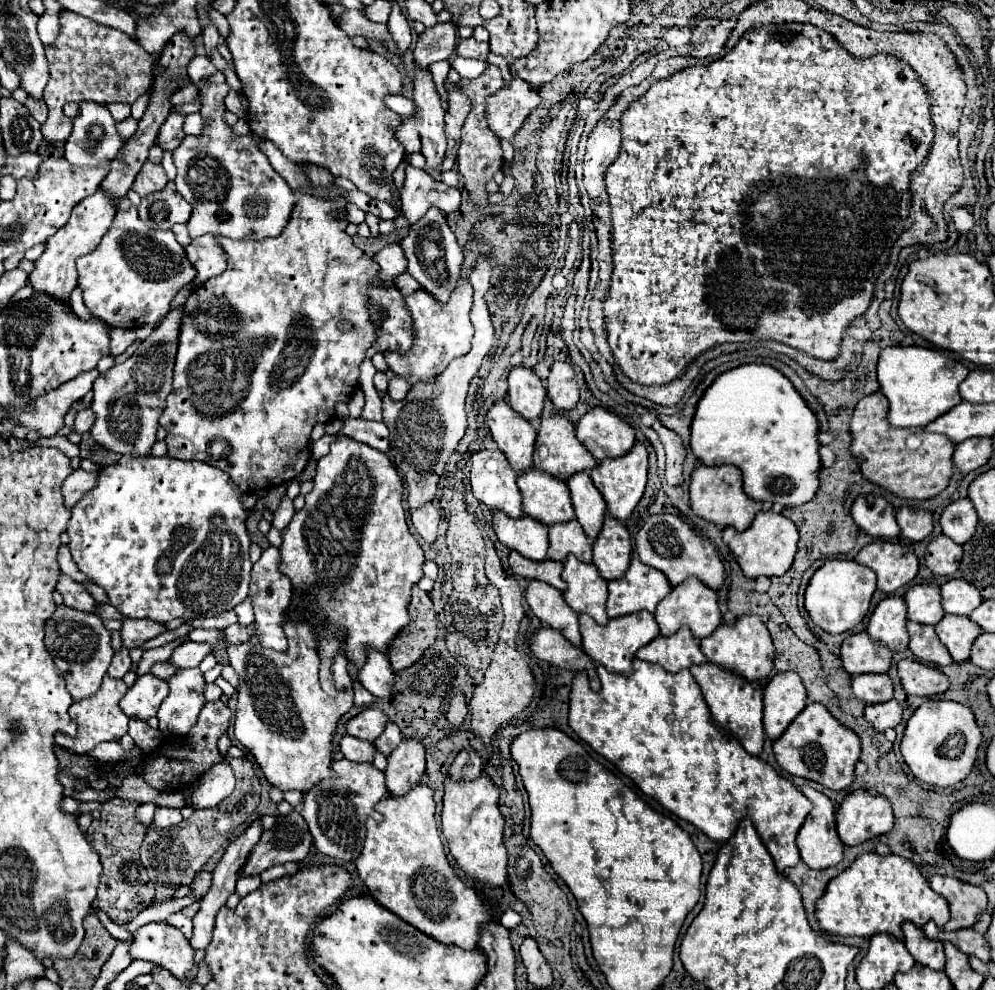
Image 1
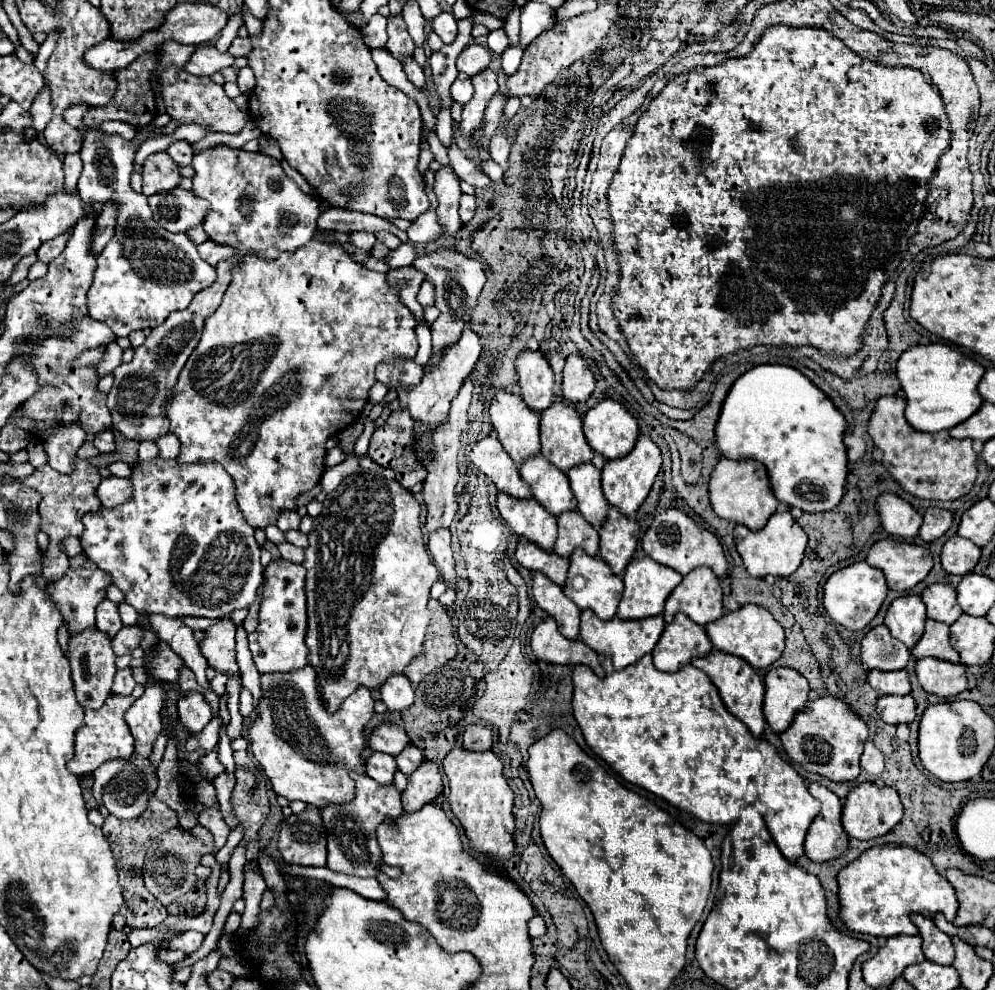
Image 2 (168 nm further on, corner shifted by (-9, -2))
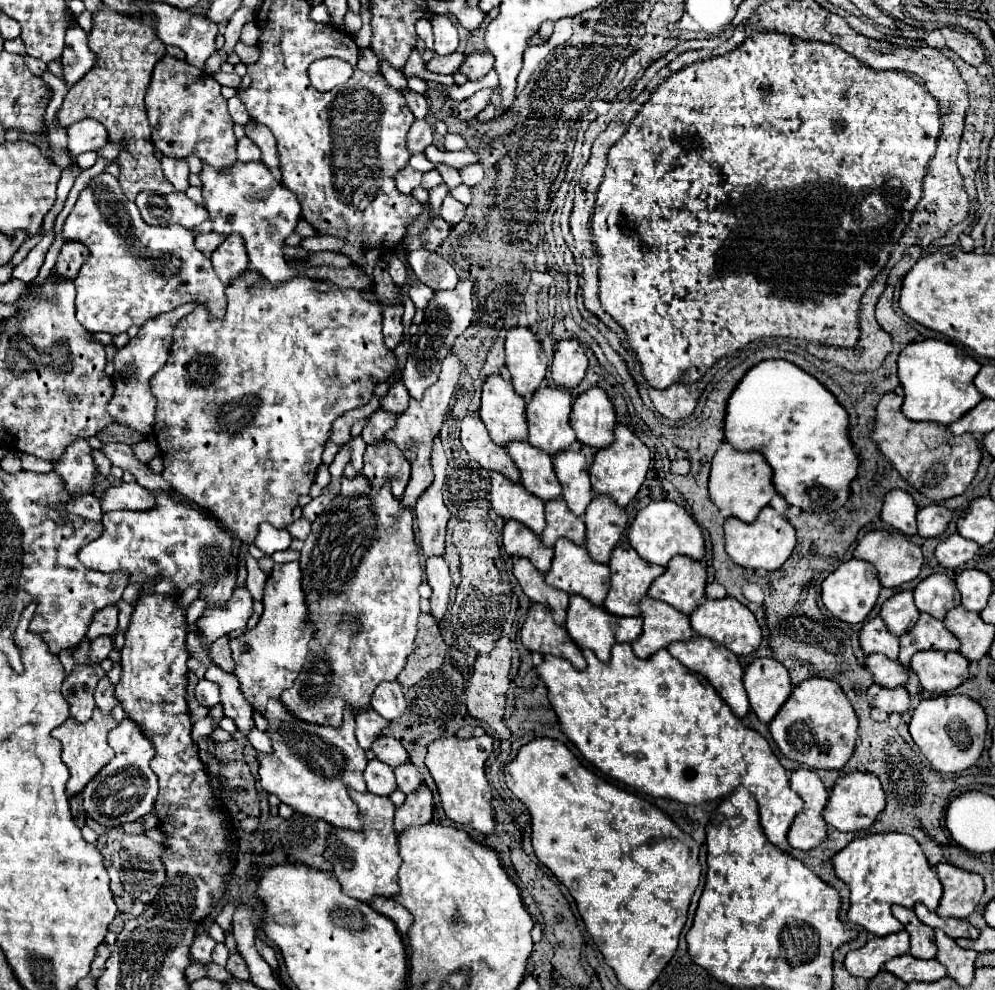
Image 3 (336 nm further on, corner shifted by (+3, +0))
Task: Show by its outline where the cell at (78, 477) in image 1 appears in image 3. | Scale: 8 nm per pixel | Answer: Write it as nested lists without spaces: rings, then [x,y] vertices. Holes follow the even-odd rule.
[[[121,483],[111,487],[103,501],[101,507],[103,511],[117,511],[117,509],[131,509],[131,511],[149,511],[155,505],[155,497],[153,493],[149,493],[147,489],[143,489],[137,483]]]

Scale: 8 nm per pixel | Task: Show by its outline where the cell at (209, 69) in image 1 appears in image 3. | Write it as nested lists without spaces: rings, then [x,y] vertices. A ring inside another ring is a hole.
[[[217,73],[215,79],[221,83],[221,85],[227,85],[227,87],[241,87],[241,77],[237,73]]]

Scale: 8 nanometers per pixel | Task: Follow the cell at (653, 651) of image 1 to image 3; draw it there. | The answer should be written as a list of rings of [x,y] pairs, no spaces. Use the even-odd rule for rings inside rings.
[[[647,595],[641,599],[639,607],[643,619],[643,633],[641,637],[637,637],[637,641],[631,643],[637,657],[647,659],[673,641],[689,641],[695,637],[689,615],[677,611],[675,607]]]

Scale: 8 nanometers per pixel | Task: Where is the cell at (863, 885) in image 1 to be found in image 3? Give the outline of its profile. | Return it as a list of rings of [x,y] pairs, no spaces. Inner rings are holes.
[[[891,831],[857,837],[833,857],[833,865],[837,877],[851,889],[849,919],[873,935],[891,935],[903,929],[903,925],[893,917],[891,905],[899,903],[911,909],[915,903],[923,903],[929,911],[935,911],[943,895],[941,881],[929,865],[921,845],[905,833]]]

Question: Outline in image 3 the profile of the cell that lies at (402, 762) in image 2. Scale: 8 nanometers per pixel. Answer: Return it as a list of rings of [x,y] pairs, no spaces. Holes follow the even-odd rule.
[[[403,763],[401,767],[397,767],[397,769],[395,769],[395,777],[397,777],[399,789],[401,789],[405,795],[417,791],[417,789],[423,785],[421,773],[419,773],[417,769],[413,769],[411,763]]]

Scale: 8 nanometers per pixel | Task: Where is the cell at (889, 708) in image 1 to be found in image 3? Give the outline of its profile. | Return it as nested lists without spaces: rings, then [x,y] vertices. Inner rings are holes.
[[[873,683],[867,691],[867,699],[871,707],[879,707],[887,713],[905,713],[909,709],[909,693],[905,687],[885,689],[883,685]]]

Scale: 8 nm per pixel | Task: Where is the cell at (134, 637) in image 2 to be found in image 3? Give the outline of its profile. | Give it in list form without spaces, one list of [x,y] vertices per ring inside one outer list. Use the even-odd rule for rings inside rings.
[[[97,637],[91,641],[91,647],[89,647],[89,663],[101,663],[103,659],[109,657],[109,651],[111,651],[111,639],[109,637]]]

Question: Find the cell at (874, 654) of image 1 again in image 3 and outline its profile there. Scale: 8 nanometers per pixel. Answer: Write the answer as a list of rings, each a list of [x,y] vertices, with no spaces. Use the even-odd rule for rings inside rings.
[[[881,617],[871,619],[859,635],[861,647],[865,651],[865,655],[871,653],[883,653],[889,659],[897,659],[899,653],[899,637],[893,637],[893,633],[887,631],[887,625],[883,623]]]

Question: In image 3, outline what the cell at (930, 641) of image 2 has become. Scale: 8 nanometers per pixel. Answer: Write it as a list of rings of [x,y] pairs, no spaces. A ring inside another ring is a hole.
[[[921,613],[919,621],[911,631],[907,631],[901,637],[901,651],[899,651],[899,661],[909,665],[911,657],[919,651],[929,651],[929,649],[939,649],[939,651],[957,651],[959,649],[957,637],[949,635],[945,629],[945,623]]]

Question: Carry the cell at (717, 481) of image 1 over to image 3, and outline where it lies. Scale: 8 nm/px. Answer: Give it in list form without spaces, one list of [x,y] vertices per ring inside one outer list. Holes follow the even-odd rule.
[[[727,441],[719,447],[719,451],[713,457],[711,465],[711,477],[709,477],[709,495],[711,501],[723,509],[729,511],[733,517],[753,523],[757,513],[769,505],[769,501],[777,495],[773,485],[773,473],[765,457],[757,451],[739,451],[733,449]]]

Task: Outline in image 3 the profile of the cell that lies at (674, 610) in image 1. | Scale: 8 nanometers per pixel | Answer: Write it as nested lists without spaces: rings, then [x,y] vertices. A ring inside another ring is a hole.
[[[677,555],[669,561],[665,573],[651,583],[647,595],[689,615],[705,597],[705,567],[691,557]]]

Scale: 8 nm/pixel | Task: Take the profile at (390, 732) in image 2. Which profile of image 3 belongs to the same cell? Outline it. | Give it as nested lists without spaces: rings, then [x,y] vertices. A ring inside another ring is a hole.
[[[379,737],[373,743],[373,751],[375,751],[379,761],[391,765],[393,769],[397,769],[397,765],[403,765],[407,761],[403,745],[397,739],[393,739],[393,737]]]

